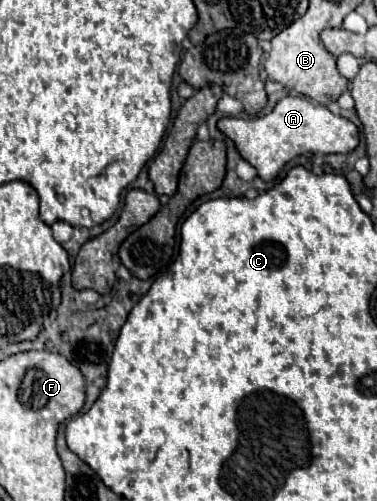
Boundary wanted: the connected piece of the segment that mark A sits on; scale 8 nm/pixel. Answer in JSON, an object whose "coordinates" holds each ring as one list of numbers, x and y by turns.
{"coordinates":[[302,95,280,99,276,107,262,117,222,117,218,121,218,129,234,141,242,159,246,159,258,171,258,177,262,181,272,181,278,175,278,171,298,155,316,151,350,153,358,145,358,127,352,121,330,113,324,105]]}

